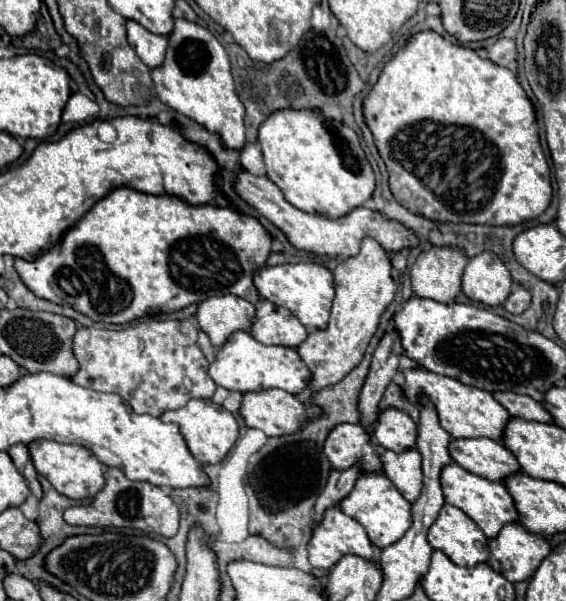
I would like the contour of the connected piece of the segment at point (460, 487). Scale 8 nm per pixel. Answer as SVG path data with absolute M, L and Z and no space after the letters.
M451 463L451 467L445 467L441 479L443 479L443 493L447 495L447 503L451 503L451 505L459 507L463 513L467 513L483 529L483 533L489 539L497 537L503 525L519 521L519 513L515 509L513 497L509 495L507 487L503 483L495 483L495 481L483 479L479 475L473 475L467 469L459 467L457 463Z

